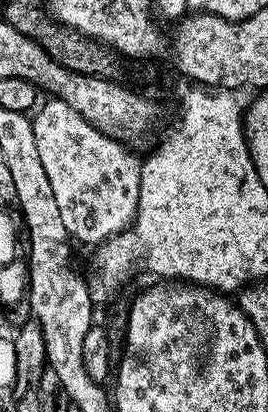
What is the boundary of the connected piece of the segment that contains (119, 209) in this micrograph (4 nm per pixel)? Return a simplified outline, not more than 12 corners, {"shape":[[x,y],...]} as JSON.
{"shape":[[68,103],[32,117],[60,219],[97,246],[130,228],[140,157]]}

